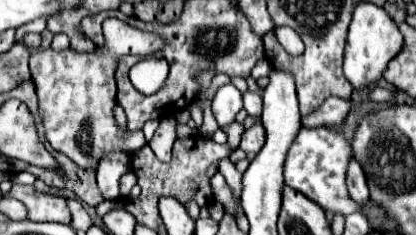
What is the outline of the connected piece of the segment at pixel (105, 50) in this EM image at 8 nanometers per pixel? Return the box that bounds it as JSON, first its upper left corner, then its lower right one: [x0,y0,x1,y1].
[31,19,165,171]

